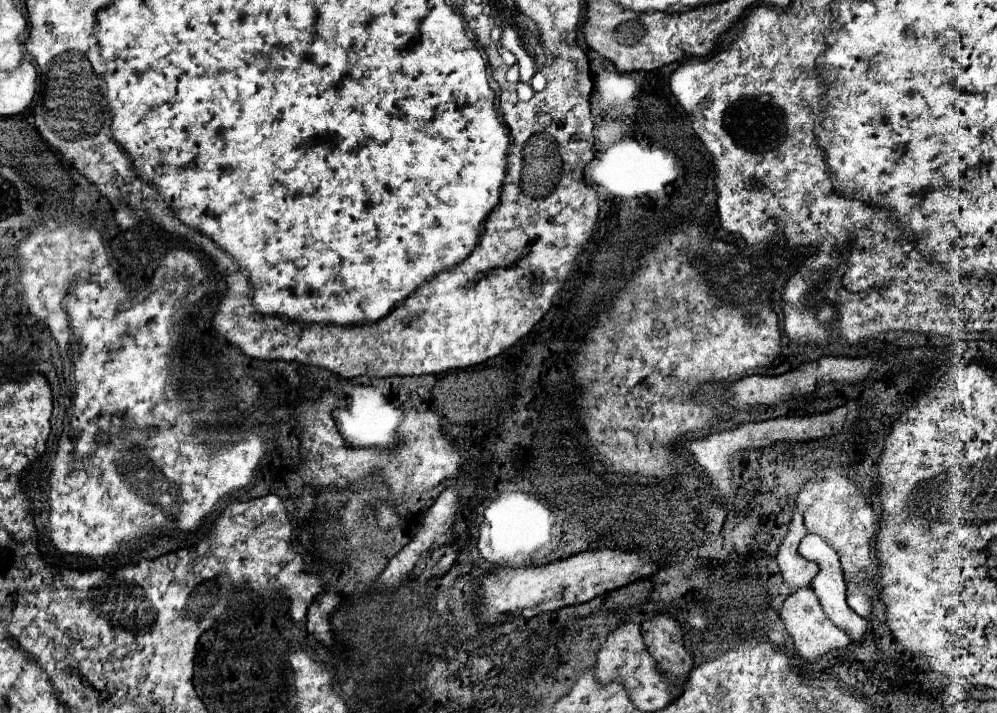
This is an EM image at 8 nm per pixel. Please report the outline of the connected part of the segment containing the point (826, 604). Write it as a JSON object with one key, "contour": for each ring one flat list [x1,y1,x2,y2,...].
{"contour":[[807,534,807,536,801,540,801,544,799,544,799,554,801,554,805,560,811,560,811,562,815,562,815,564,819,566,817,576,811,580,811,588,813,588,813,592,817,594,817,598,819,598,819,602,821,602,821,606,823,606,827,618,829,618,835,626,839,626,839,628,843,628,845,632,849,632,849,636,851,636,853,642,861,640,861,636,865,634,865,628,867,628,867,620,863,620,863,618,857,616,855,612,851,612,851,608,849,608,847,602,845,602,843,568,841,568,841,564,839,564,837,552,835,552,829,544,825,544,825,540,821,540,819,536]]}

